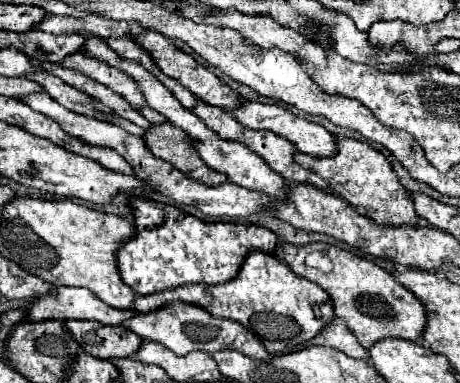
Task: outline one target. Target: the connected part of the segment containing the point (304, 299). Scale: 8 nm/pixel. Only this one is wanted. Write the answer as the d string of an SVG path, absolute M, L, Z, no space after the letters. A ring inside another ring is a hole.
M250 251L234 279L222 285L184 285L168 289L166 293L152 293L150 297L138 295L132 309L138 313L150 313L164 303L188 301L204 307L214 317L224 317L242 323L250 329L272 355L286 355L302 349L312 337L316 337L324 325L334 319L334 309L328 293L316 283L298 277L282 259L276 259L266 251Z

